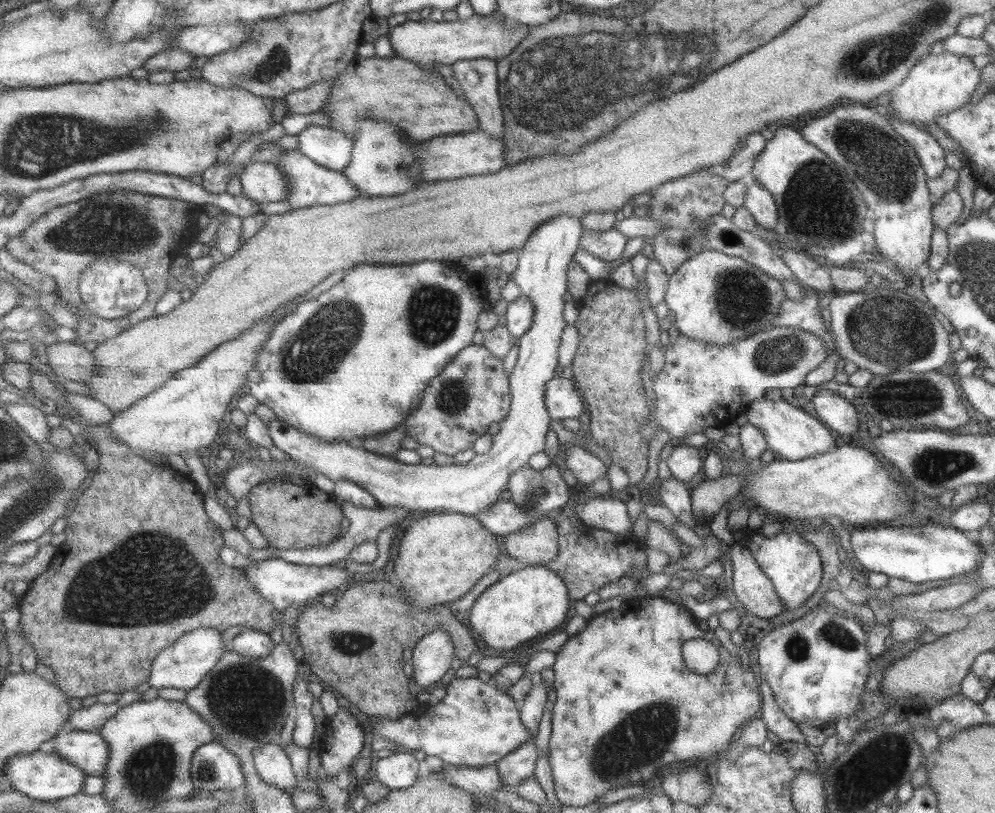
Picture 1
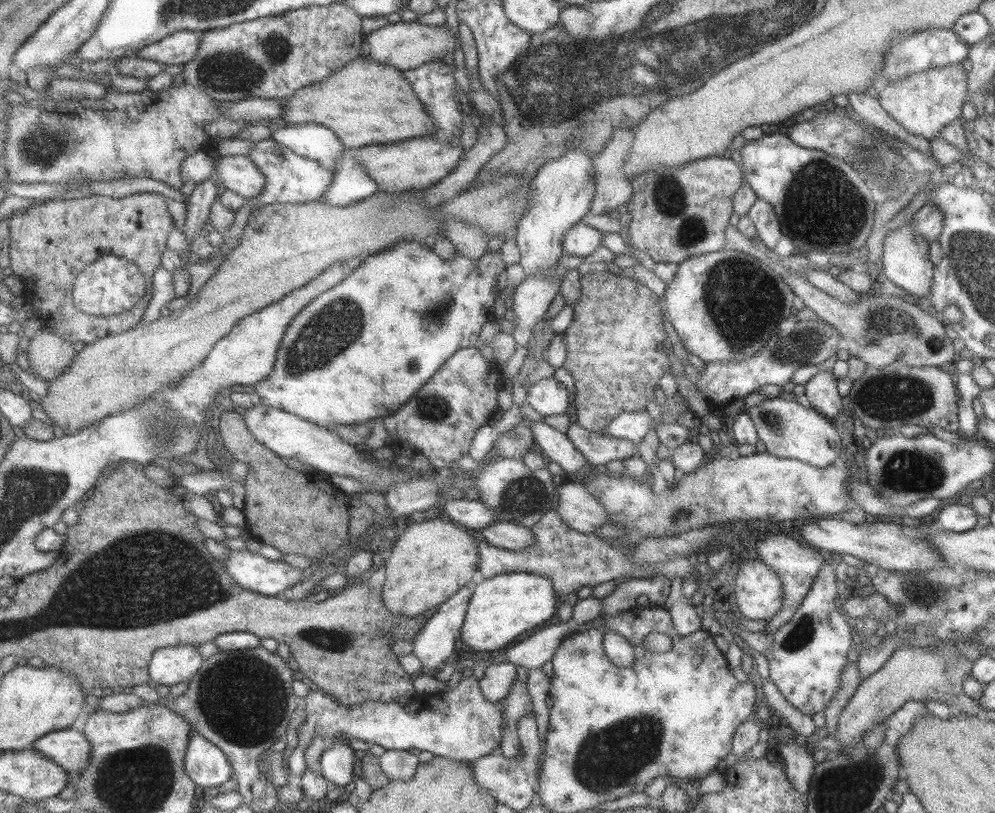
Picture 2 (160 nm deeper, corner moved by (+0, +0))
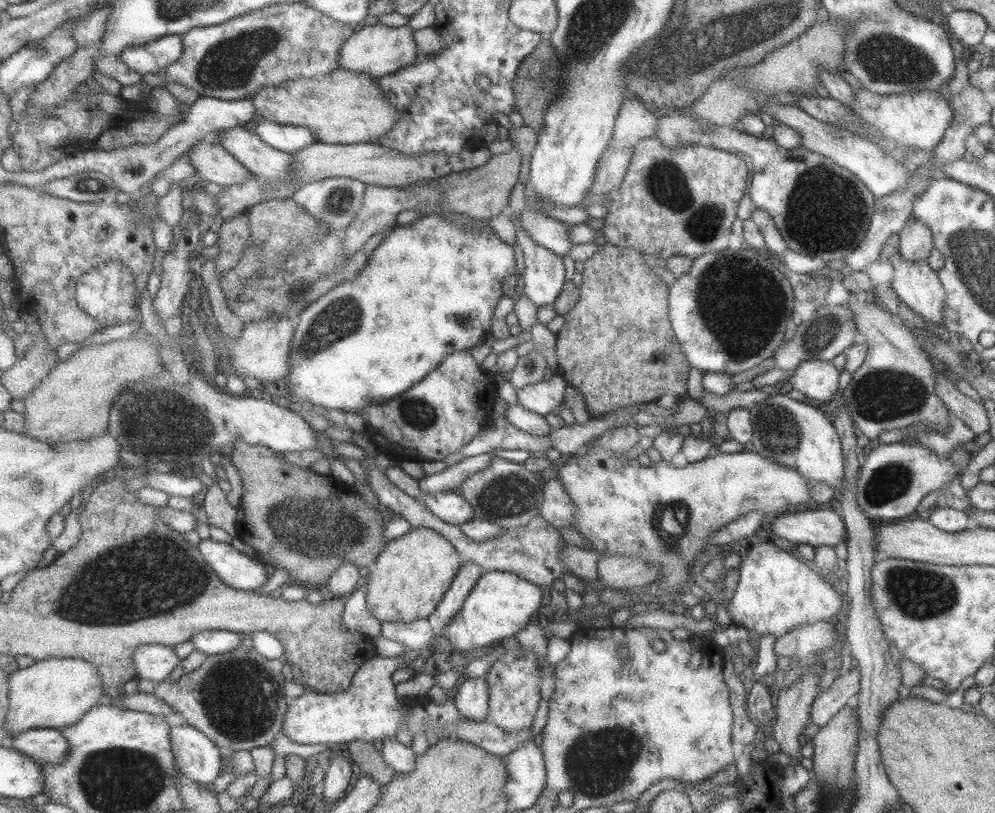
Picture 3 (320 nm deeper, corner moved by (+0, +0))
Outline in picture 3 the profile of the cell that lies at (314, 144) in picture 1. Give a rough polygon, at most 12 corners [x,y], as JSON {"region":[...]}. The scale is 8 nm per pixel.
{"region":[[258,117],[250,127],[261,140],[293,154],[319,142],[304,126]]}

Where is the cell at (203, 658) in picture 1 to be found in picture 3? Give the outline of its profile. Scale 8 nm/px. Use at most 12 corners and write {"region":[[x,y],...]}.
{"region":[[144,644],[135,649],[139,679],[169,679],[183,658],[174,647]]}

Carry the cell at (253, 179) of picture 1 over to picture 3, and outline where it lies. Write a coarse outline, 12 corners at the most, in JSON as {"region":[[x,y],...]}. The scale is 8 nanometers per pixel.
{"region":[[210,138],[188,152],[197,176],[220,186],[251,180],[251,170]]}

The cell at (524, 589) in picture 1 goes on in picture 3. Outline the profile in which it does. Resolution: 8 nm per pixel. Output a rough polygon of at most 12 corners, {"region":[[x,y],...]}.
{"region":[[485,572],[445,626],[456,651],[519,632],[541,590]]}

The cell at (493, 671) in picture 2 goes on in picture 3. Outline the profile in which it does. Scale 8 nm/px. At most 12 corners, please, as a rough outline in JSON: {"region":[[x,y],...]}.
{"region":[[487,678],[466,679],[454,695],[467,719],[488,720]]}

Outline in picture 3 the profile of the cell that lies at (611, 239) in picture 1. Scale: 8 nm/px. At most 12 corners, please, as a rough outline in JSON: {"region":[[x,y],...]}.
{"region":[[519,214],[520,232],[533,243],[567,256],[573,243],[567,224]]}

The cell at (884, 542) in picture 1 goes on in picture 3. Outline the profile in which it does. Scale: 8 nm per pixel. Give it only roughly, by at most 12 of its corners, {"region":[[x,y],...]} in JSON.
{"region":[[827,506],[776,515],[770,532],[813,548],[846,540]]}

